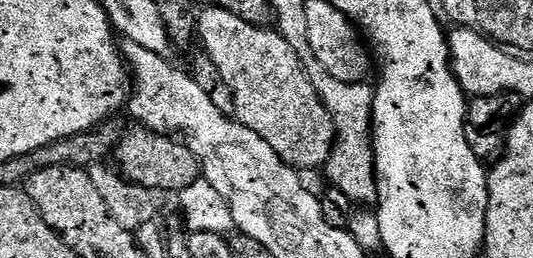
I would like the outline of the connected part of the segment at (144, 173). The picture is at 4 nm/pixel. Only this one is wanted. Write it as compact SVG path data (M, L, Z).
M139 125L137 129L129 130L118 142L115 151L124 173L140 187L157 188L166 193L181 193L185 188L193 186L195 181L202 178L203 171L197 158L191 157L192 148L184 142L169 137L170 134L153 131L154 128Z

